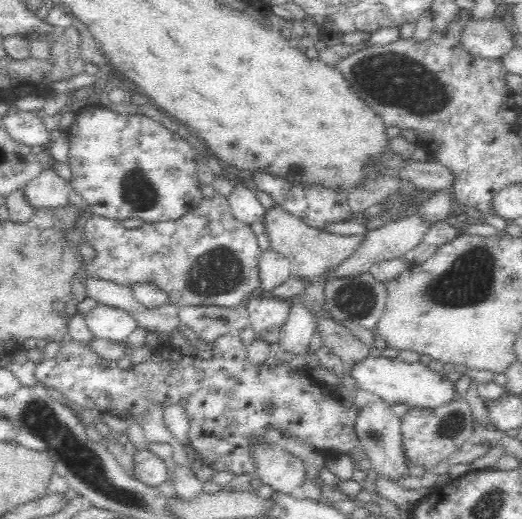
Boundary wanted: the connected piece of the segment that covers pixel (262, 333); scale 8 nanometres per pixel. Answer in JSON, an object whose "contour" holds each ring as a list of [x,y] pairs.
{"contour":[[[253,295],[246,302],[249,310],[249,324],[256,339],[264,339],[269,343],[279,340],[281,326],[288,320],[293,307],[293,300],[278,298],[260,298]]]}

